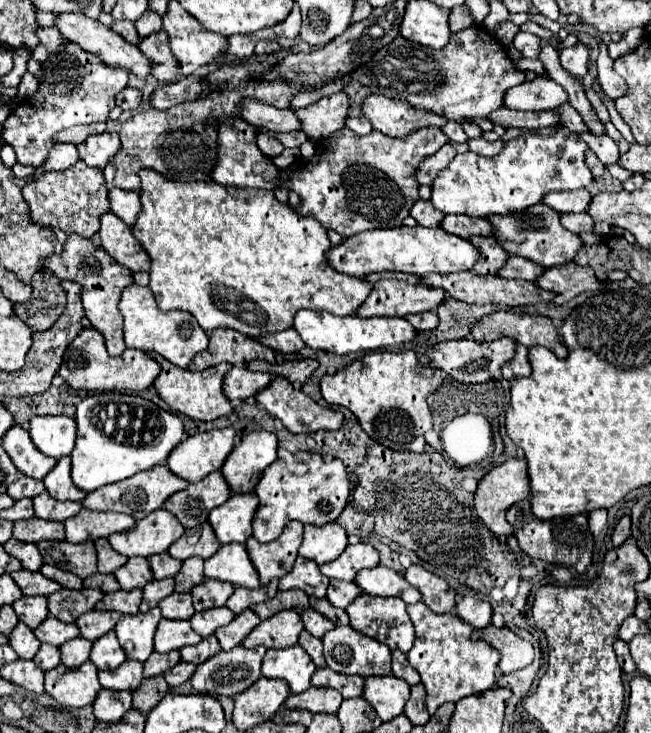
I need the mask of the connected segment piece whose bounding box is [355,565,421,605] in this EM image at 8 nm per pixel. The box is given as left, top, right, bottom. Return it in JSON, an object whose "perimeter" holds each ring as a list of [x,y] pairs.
{"perimeter":[[[383,565],[361,569],[361,573],[355,577],[355,583],[373,597],[401,597],[407,605],[421,601],[421,593],[411,587],[401,573]]]}

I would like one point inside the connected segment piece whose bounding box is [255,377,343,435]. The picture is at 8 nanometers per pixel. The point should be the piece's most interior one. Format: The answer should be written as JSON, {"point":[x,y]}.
{"point":[298,412]}

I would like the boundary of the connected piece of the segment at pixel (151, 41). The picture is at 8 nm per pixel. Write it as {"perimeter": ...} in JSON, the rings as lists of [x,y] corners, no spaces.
{"perimeter":[[[165,31],[153,33],[145,39],[141,39],[139,49],[151,59],[153,63],[153,77],[161,83],[173,83],[179,73],[181,67],[177,63],[177,59],[173,59],[173,53],[169,51],[169,37],[165,35]]]}

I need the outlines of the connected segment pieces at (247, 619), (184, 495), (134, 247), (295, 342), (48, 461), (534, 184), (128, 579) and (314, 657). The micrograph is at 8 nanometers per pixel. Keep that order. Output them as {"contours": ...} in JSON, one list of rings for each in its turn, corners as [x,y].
{"contours":[[[[247,609],[247,611],[243,611],[241,615],[237,615],[229,625],[221,627],[221,629],[215,633],[215,637],[219,639],[219,645],[221,645],[223,651],[231,651],[233,647],[241,645],[243,639],[245,639],[259,623],[261,623],[261,619],[259,619],[251,609]]],[[[213,471],[203,481],[171,495],[165,501],[165,509],[171,511],[185,529],[191,529],[205,523],[209,511],[223,505],[229,495],[231,489],[221,471]]],[[[105,213],[101,217],[101,229],[99,239],[103,243],[103,249],[117,261],[123,263],[123,267],[135,271],[149,271],[149,255],[137,243],[133,237],[133,231],[129,225],[125,225],[117,215]]],[[[293,329],[275,333],[275,335],[263,335],[263,337],[259,337],[259,341],[265,347],[271,347],[281,353],[299,353],[305,347],[305,343],[301,343],[301,337]]],[[[15,425],[9,435],[5,435],[1,439],[3,449],[7,451],[7,455],[11,457],[11,461],[15,463],[15,467],[23,473],[29,475],[33,479],[43,479],[53,467],[55,467],[55,459],[43,455],[31,441],[29,433],[25,429],[21,429],[19,425]]],[[[559,127],[557,133],[547,137],[527,133],[519,139],[505,141],[501,153],[495,157],[481,157],[471,151],[457,155],[433,181],[431,203],[445,215],[513,215],[541,203],[545,193],[589,187],[593,175],[585,163],[587,151],[589,145],[583,143],[579,135],[567,127]]],[[[131,557],[123,567],[115,571],[115,577],[125,591],[143,589],[147,583],[153,581],[153,573],[145,557]]],[[[303,631],[303,633],[299,635],[299,645],[309,653],[311,661],[313,661],[317,667],[325,667],[325,659],[323,659],[323,643],[321,643],[321,639],[317,639],[317,637],[313,637],[311,633]]]]}

